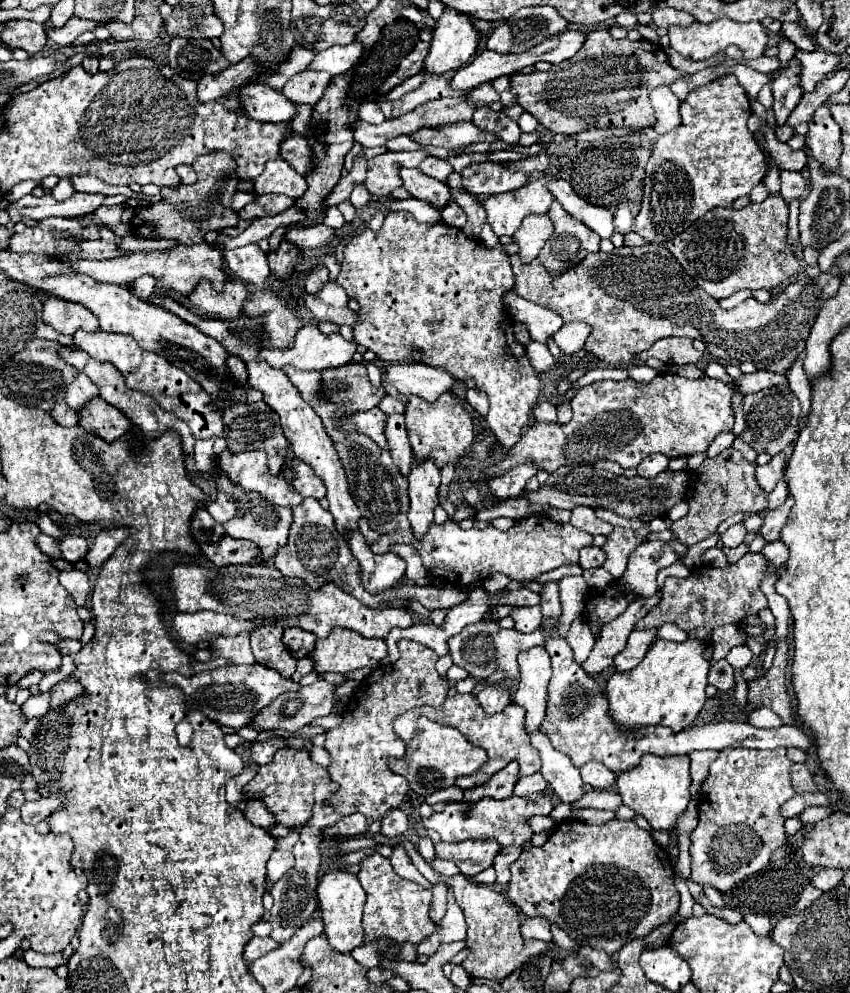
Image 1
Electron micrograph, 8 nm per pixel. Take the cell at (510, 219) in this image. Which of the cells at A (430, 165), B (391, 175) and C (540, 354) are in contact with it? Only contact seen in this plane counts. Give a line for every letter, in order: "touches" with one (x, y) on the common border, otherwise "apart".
A: apart
B: apart
C: apart

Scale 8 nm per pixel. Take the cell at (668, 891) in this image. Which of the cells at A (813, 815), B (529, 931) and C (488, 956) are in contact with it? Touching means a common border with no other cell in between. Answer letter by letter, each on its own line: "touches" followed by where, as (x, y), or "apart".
A: apart
B: touches (538, 916)
C: touches (513, 903)

